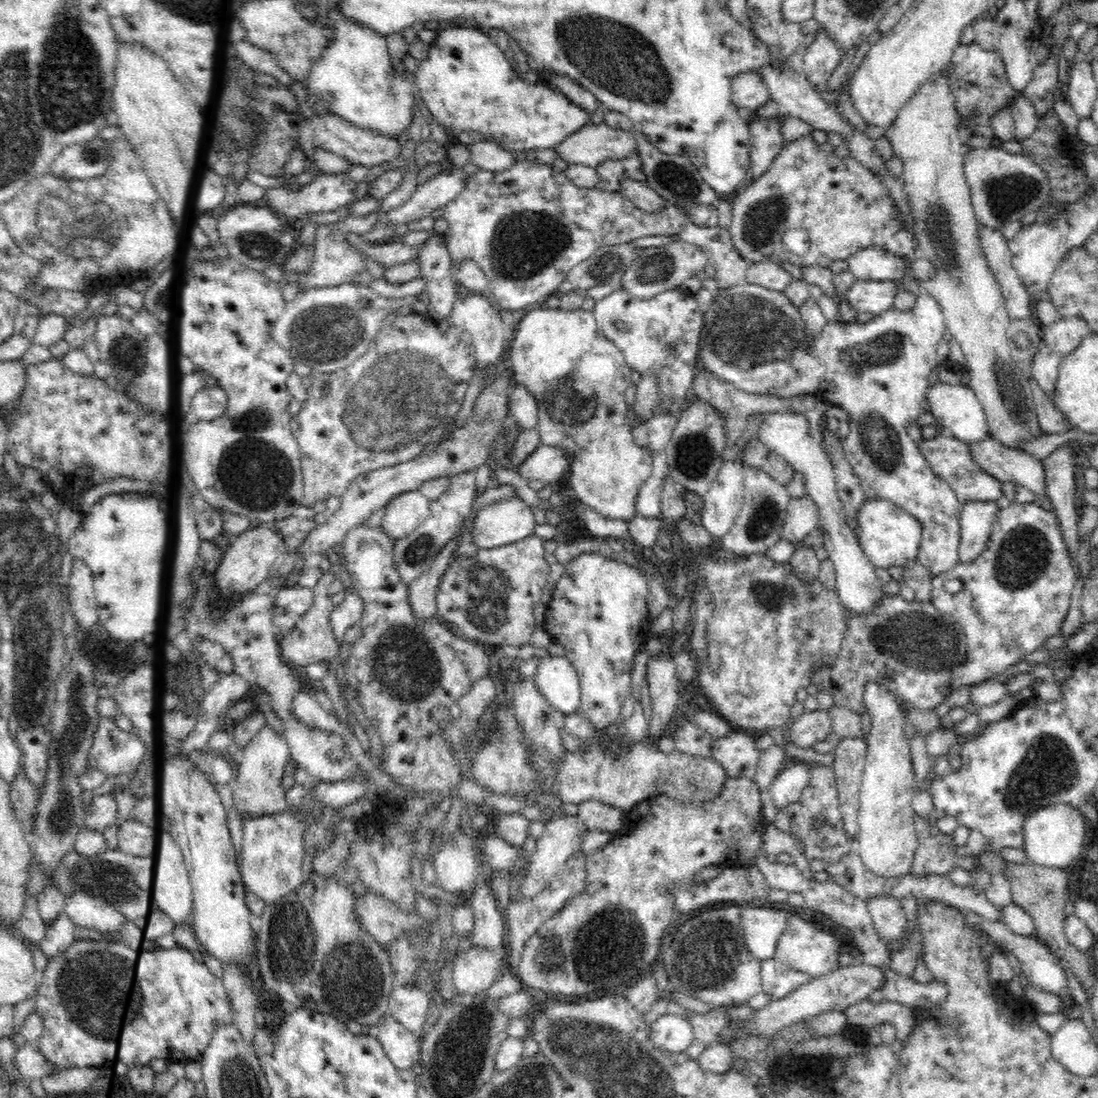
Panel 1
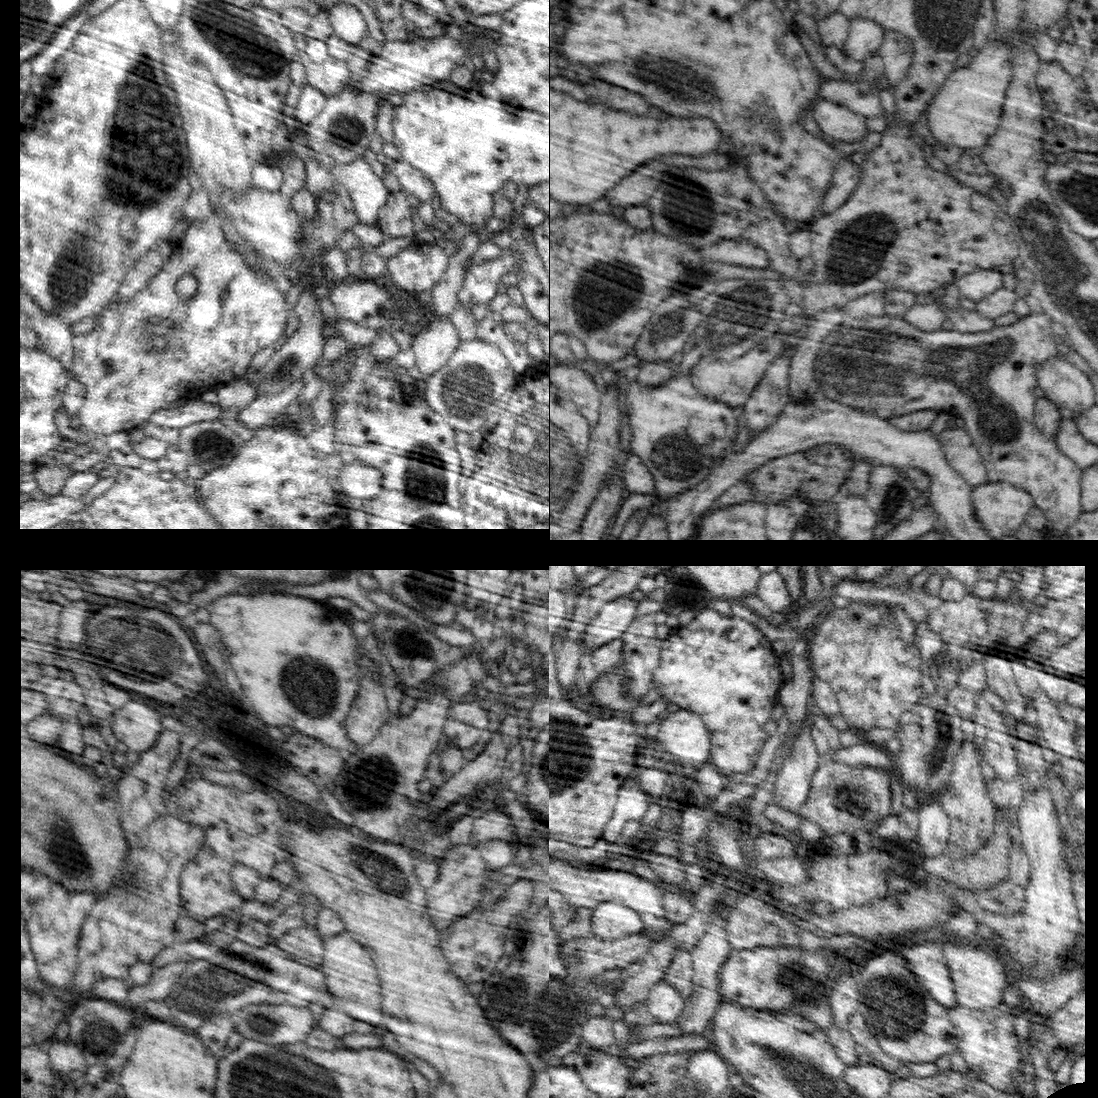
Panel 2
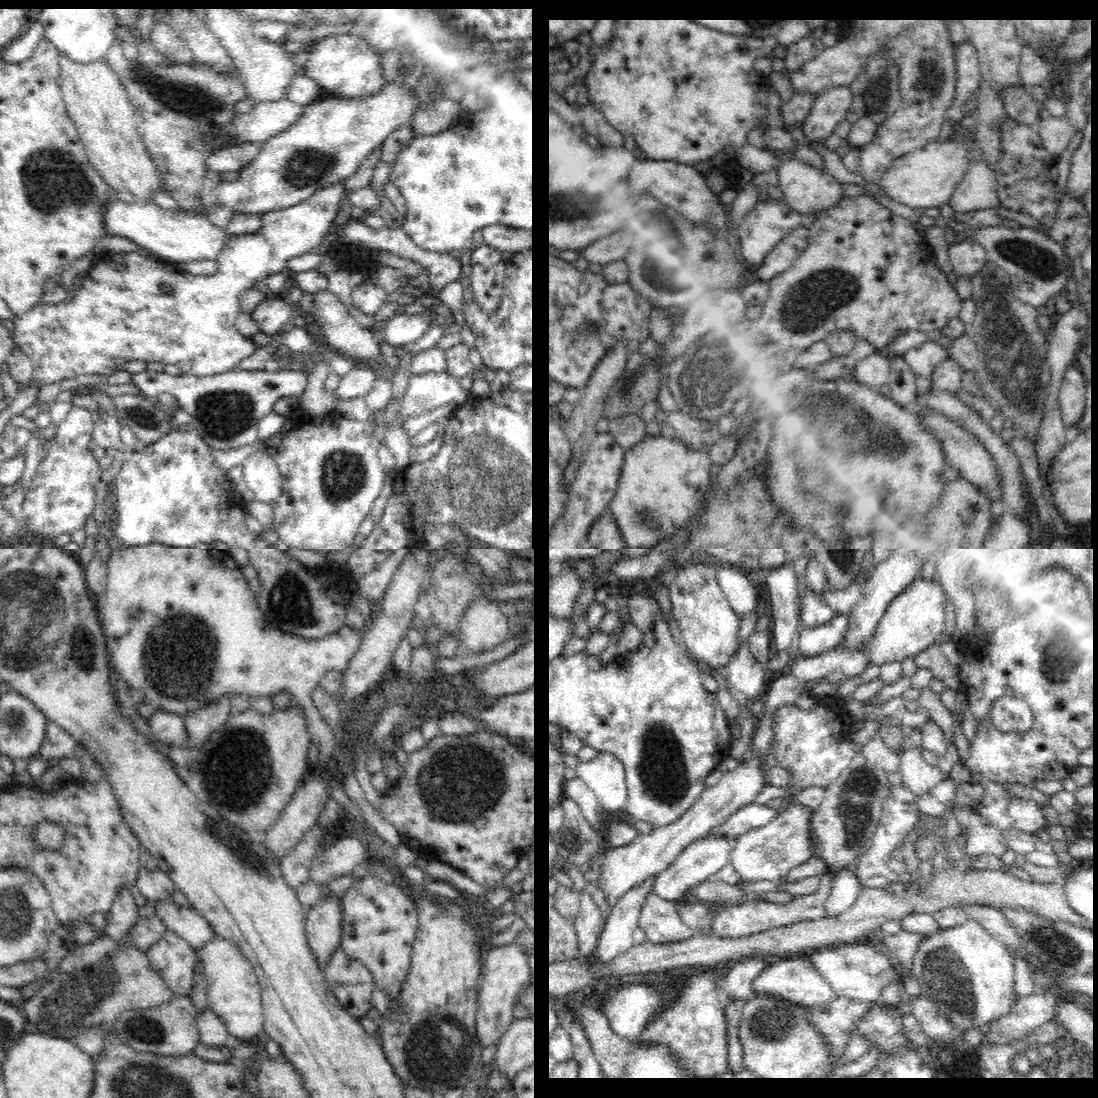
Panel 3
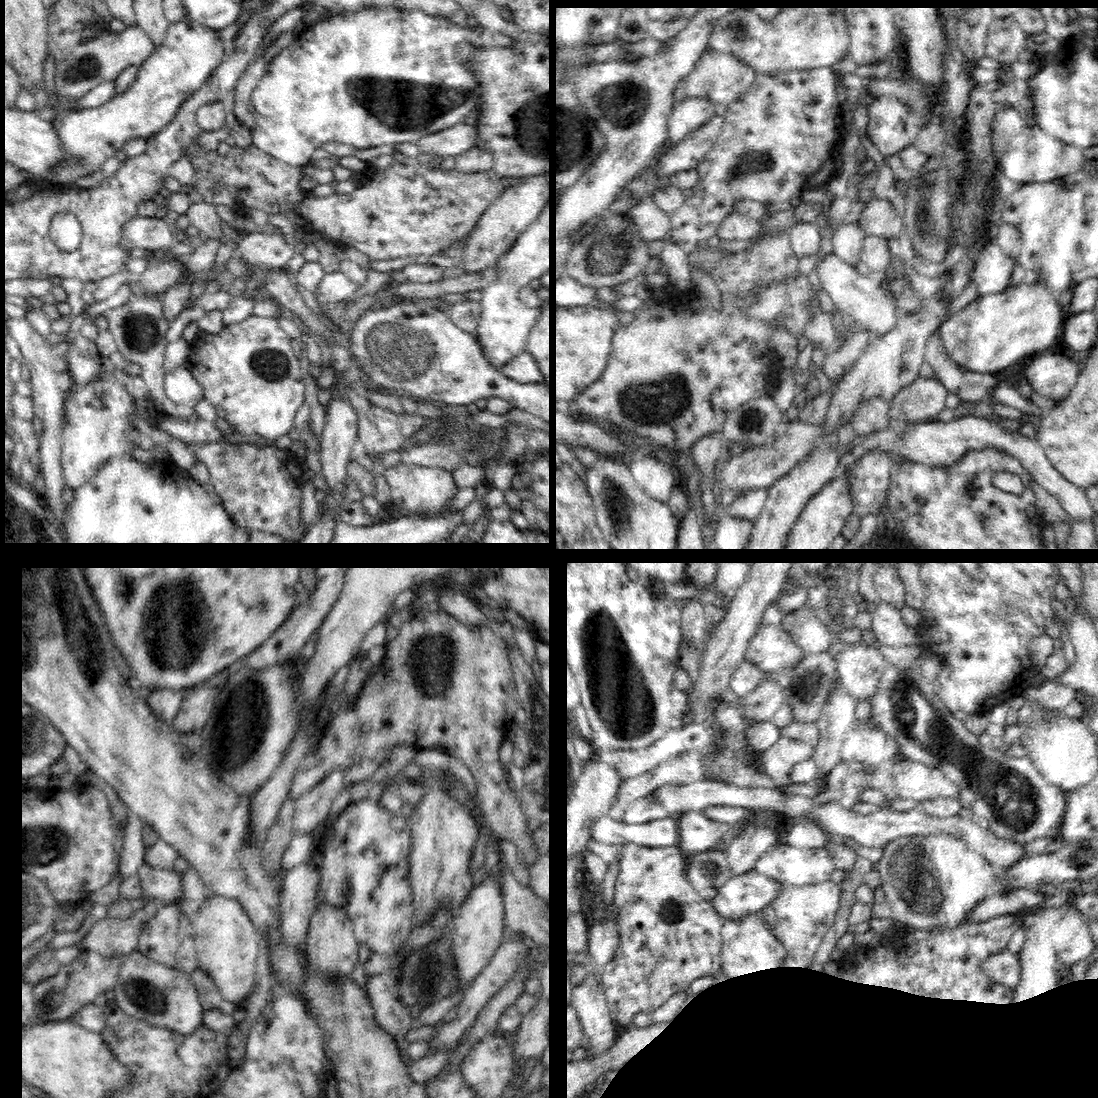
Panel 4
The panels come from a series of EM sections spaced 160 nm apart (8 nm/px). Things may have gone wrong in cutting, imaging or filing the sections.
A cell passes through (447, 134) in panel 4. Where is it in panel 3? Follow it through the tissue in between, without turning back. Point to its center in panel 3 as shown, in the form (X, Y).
(612, 248)

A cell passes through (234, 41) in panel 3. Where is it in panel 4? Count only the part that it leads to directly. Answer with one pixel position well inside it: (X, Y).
(148, 3)

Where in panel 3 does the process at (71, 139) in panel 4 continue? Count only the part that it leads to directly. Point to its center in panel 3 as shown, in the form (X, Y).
(317, 155)

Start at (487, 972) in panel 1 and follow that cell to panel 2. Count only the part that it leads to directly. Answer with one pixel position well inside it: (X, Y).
(665, 1004)

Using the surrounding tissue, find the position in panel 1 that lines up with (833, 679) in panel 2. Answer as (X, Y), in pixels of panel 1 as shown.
(700, 662)

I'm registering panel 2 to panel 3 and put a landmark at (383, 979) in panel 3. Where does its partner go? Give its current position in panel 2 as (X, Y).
(502, 952)

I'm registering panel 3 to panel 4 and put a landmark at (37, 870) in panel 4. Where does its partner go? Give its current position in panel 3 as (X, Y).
(35, 876)

